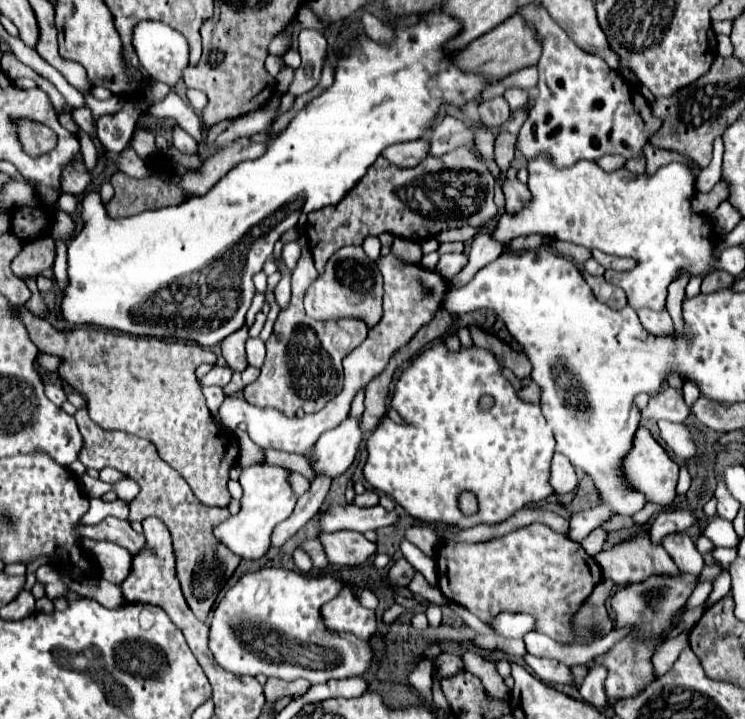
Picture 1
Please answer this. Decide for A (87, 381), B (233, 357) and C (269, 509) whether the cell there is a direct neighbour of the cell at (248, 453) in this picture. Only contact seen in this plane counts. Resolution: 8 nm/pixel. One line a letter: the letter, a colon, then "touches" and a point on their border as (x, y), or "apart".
A: touches (237, 444)
B: apart
C: touches (253, 464)

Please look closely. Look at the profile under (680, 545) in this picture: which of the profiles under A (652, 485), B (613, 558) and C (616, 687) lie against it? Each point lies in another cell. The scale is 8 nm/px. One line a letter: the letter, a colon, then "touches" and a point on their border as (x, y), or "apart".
A: apart
B: touches (671, 558)
C: touches (690, 573)

